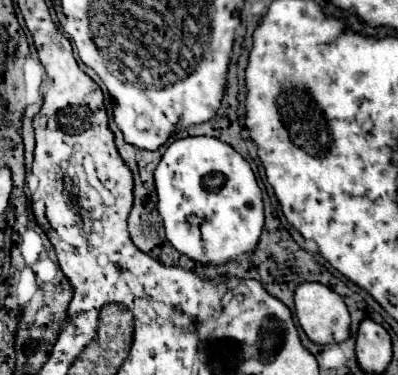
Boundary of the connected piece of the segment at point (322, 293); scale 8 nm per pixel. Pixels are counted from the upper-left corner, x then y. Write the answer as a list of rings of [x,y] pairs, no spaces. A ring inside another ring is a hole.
[[[317,282],[299,284],[295,290],[295,312],[307,338],[315,344],[339,344],[349,338],[349,326],[351,326],[349,310],[343,298],[323,284]]]

